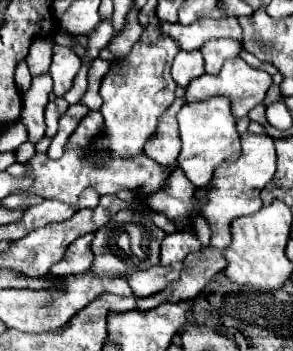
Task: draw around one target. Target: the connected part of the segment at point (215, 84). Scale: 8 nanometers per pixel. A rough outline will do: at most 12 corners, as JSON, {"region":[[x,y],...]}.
{"region":[[242,58],[194,78],[184,102],[230,98],[234,118],[264,100],[270,74]]}

